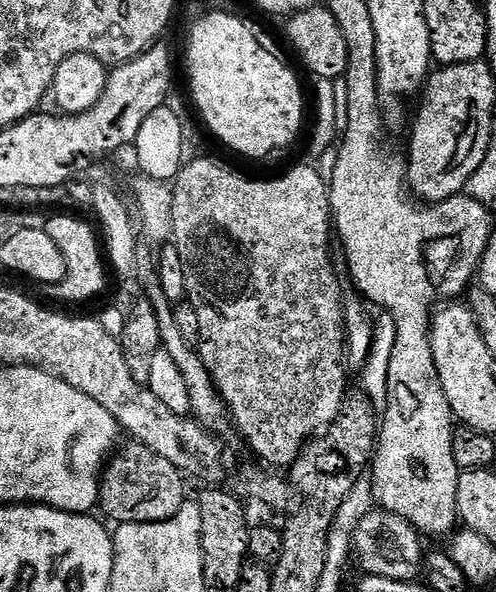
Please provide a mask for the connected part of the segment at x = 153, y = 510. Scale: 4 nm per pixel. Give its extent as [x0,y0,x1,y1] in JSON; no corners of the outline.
[99,443,186,525]

